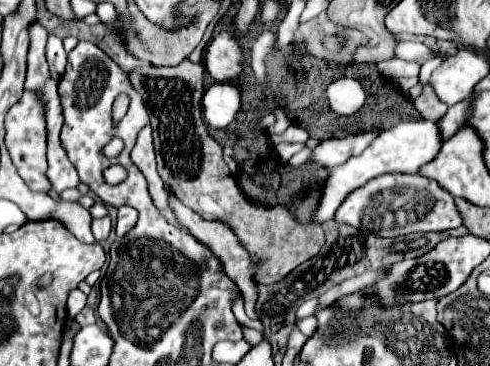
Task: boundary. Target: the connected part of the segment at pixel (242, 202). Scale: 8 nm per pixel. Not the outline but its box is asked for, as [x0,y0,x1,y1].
[128,60,324,284]

